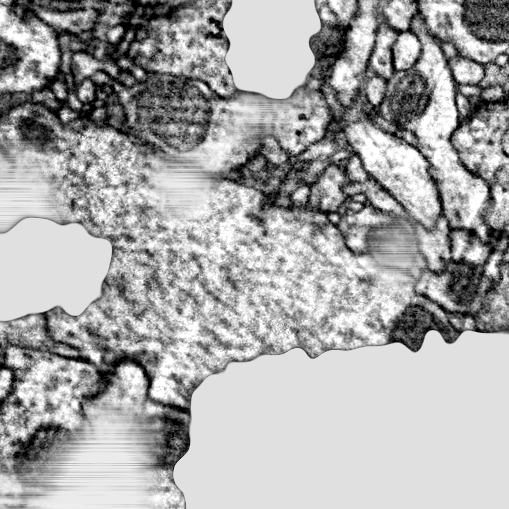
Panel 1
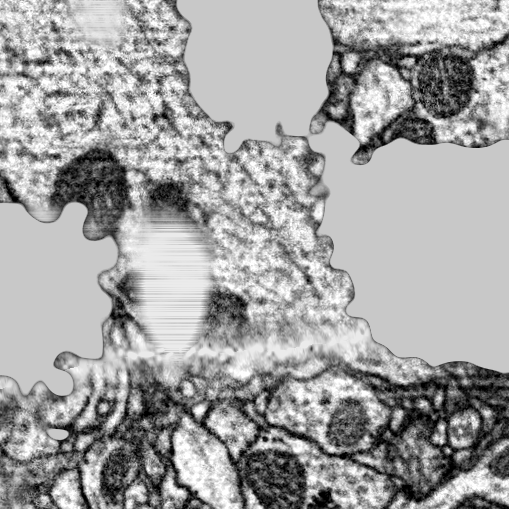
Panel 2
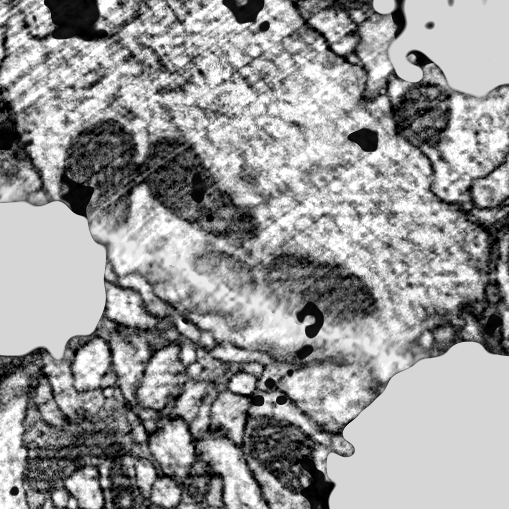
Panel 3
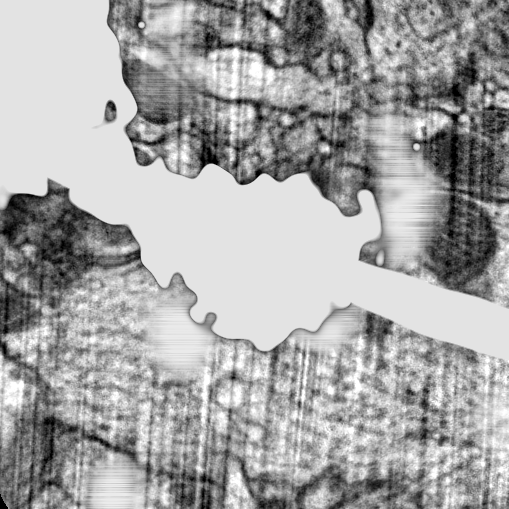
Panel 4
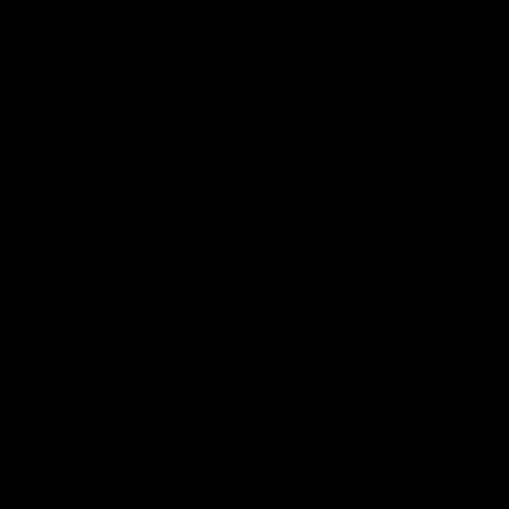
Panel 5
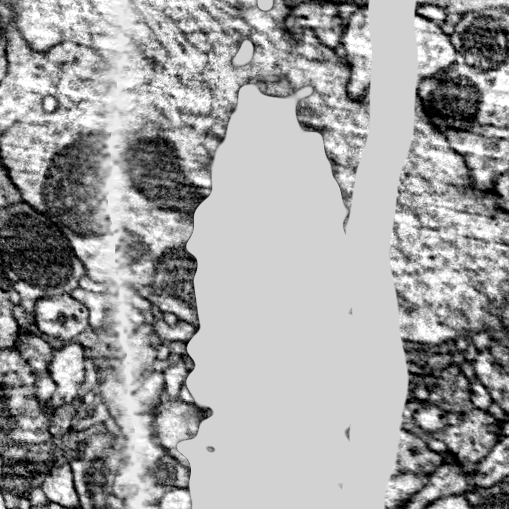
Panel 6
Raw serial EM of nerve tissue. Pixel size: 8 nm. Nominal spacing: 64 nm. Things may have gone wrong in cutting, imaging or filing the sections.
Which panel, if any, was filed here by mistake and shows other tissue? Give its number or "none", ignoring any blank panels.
none

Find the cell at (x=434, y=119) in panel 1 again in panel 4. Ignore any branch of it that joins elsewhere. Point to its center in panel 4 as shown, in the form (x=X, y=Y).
(x=316, y=18)

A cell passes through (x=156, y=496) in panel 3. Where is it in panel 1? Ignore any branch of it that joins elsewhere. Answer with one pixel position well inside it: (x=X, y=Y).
(x=398, y=10)

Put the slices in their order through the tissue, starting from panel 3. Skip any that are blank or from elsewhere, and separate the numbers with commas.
3, 6, 2, 4, 1

